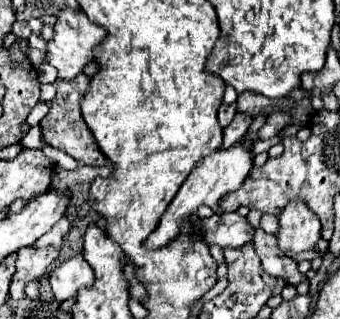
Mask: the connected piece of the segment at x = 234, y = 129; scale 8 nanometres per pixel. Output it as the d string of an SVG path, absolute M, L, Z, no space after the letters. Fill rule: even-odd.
M236 112L234 120L224 128L224 140L222 140L222 146L220 148L228 148L234 142L238 142L238 138L242 138L248 132L248 126L250 124L252 124L252 116L242 114L242 112Z

